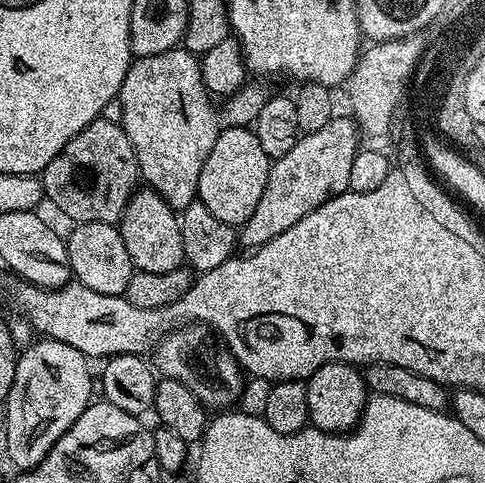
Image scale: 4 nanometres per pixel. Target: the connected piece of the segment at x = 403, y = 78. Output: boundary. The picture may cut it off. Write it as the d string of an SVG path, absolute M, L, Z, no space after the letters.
M423 33L407 34L405 38L395 38L389 42L372 42L356 60L352 75L348 77L348 106L351 117L361 131L384 134L388 125L397 117L399 102L409 88L413 70L424 54L426 38Z

